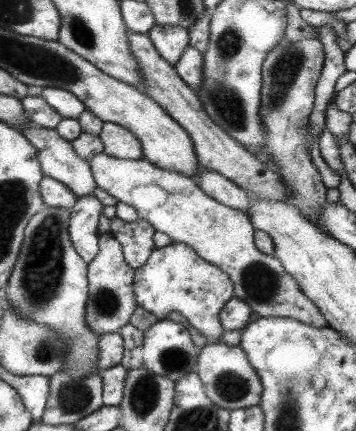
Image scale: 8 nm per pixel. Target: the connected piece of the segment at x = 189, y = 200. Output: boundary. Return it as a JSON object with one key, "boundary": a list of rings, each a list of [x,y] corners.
{"boundary":[[[104,152],[94,154],[94,157],[90,158],[89,168],[96,187],[104,189],[117,202],[131,205],[136,210],[138,218],[146,220],[154,231],[167,235],[172,242],[183,243],[191,247],[204,261],[221,269],[233,284],[233,296],[246,303],[251,312],[258,314],[259,318],[286,317],[315,329],[322,329],[327,325],[324,317],[318,312],[318,308],[301,293],[296,281],[290,277],[289,273],[286,273],[278,258],[273,255],[266,256],[256,249],[253,237],[255,229],[248,215],[222,205],[214,198],[207,196],[197,186],[194,179],[178,172],[158,168],[144,158],[123,160],[107,156]]]}

